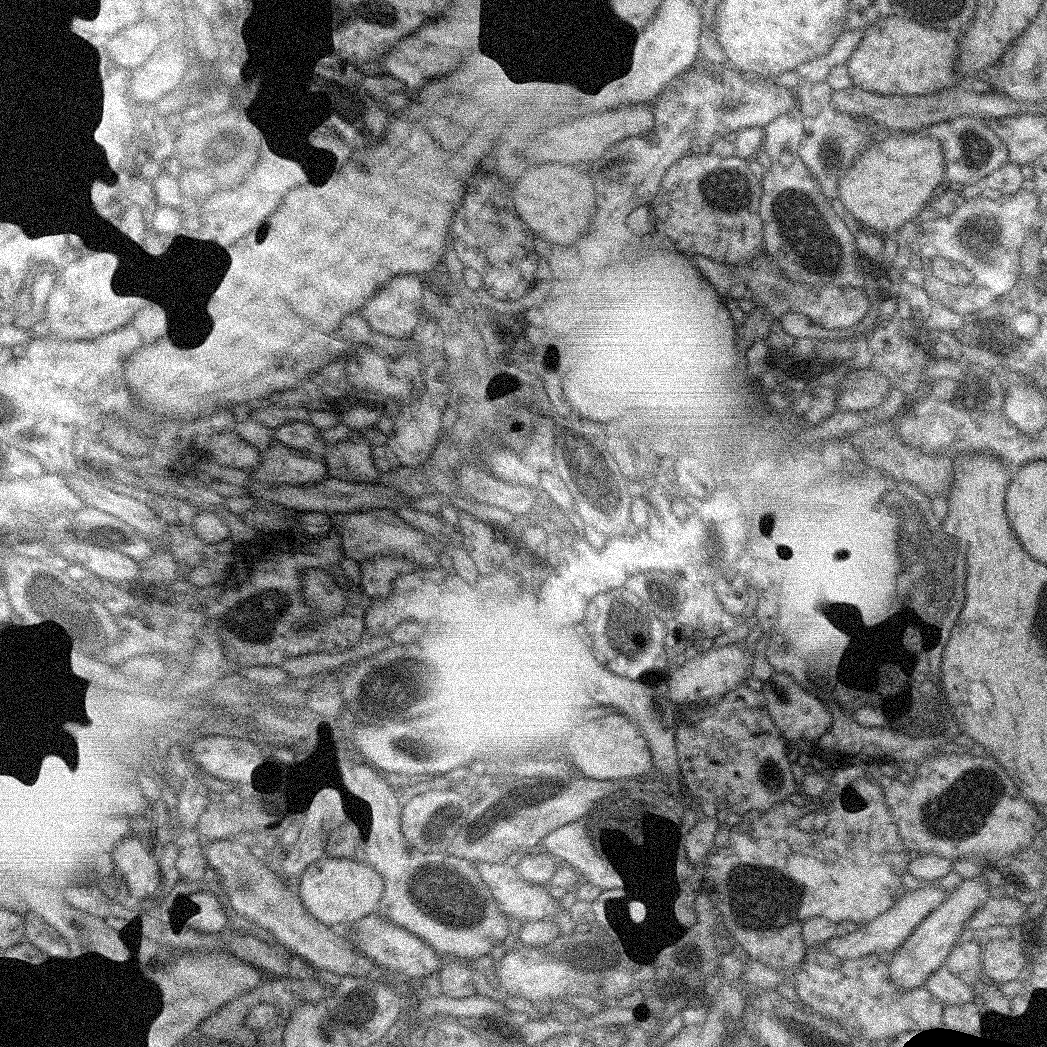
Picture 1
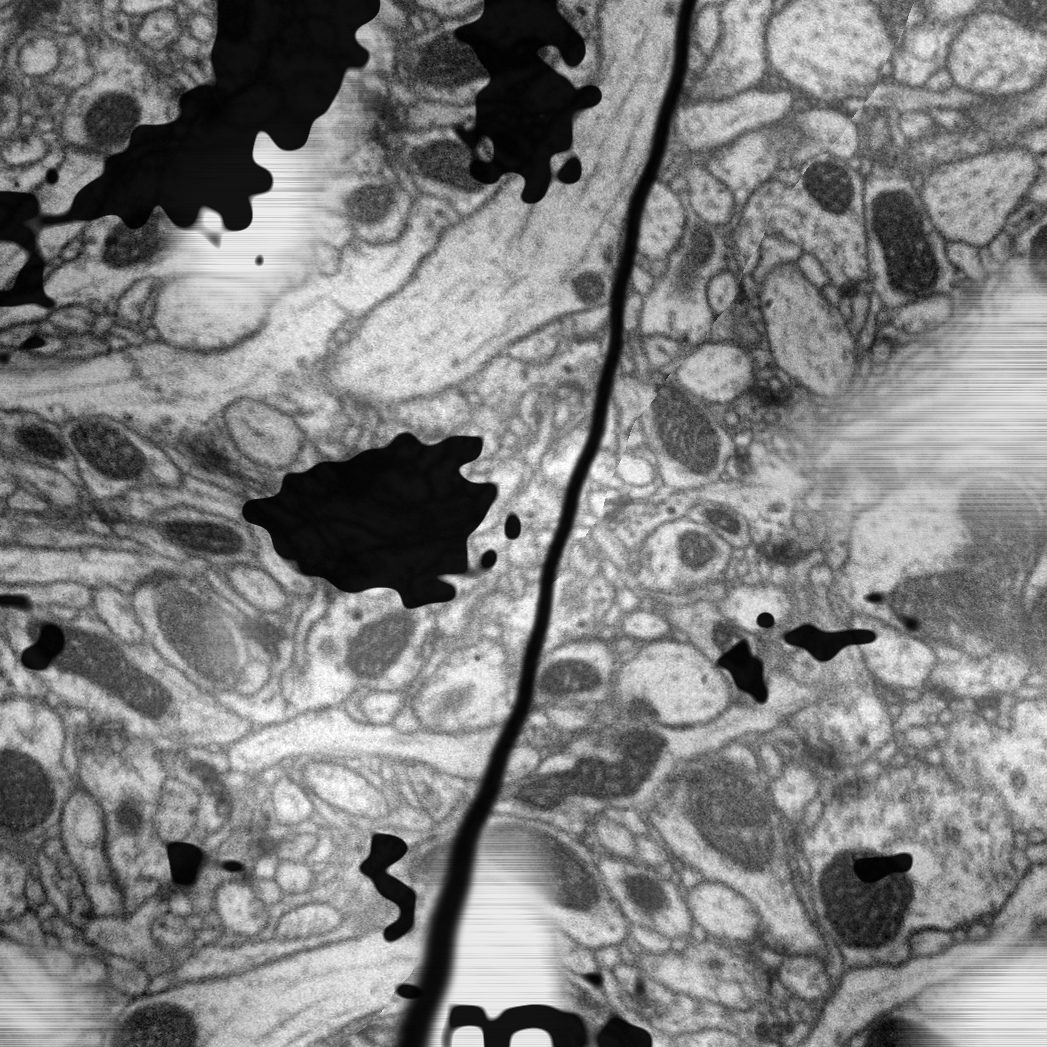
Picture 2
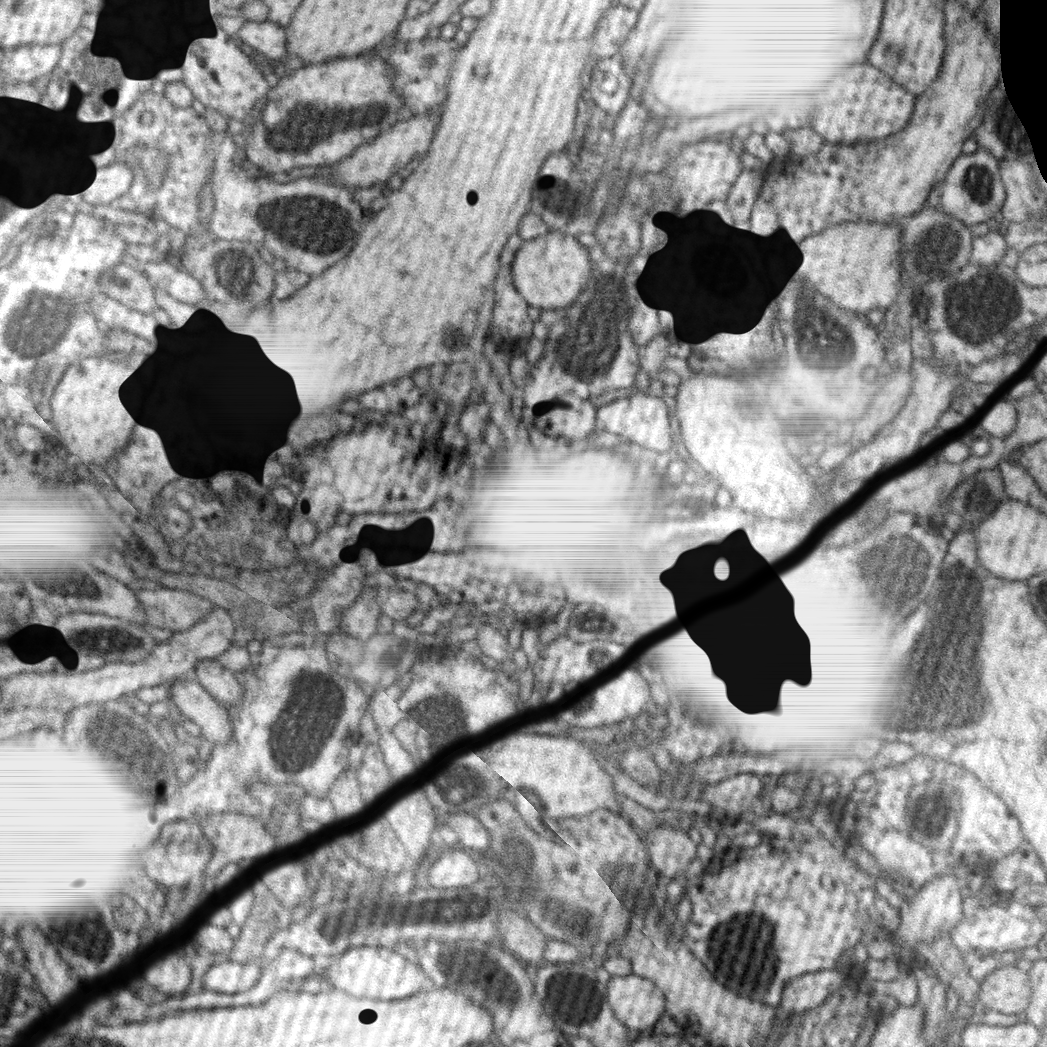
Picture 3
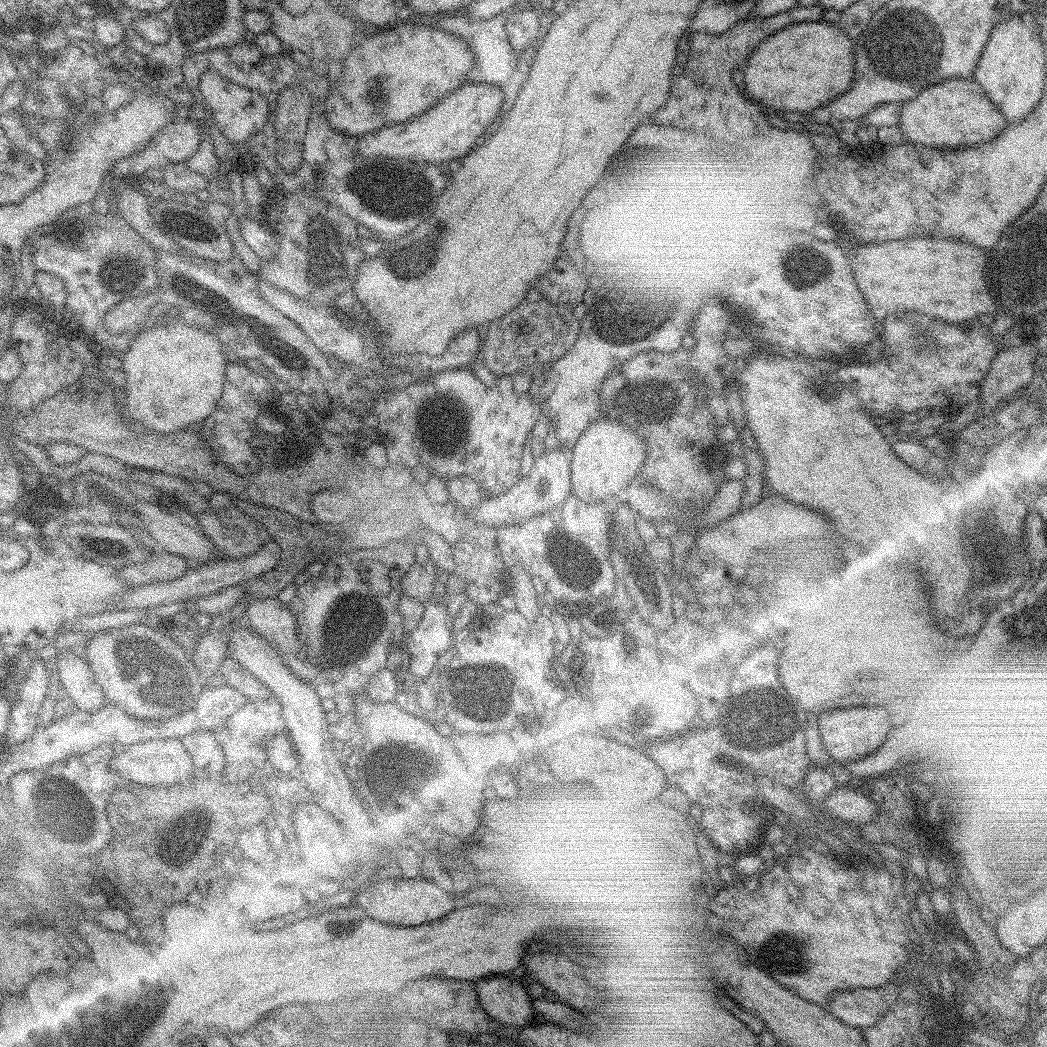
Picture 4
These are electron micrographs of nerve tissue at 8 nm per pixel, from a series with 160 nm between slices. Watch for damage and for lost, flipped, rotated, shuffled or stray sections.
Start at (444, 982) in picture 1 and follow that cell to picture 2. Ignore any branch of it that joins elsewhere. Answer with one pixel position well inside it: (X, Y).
(578, 960)

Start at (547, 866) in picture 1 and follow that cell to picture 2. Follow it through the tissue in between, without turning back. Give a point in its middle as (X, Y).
(609, 837)

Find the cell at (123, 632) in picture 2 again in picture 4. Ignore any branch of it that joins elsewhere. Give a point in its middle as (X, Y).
(77, 676)

